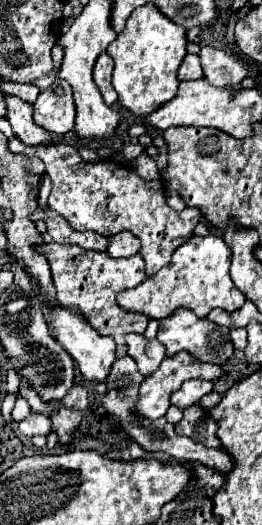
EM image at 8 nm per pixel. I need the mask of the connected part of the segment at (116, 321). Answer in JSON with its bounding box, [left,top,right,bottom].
[42,243,148,357]

